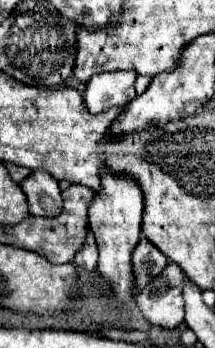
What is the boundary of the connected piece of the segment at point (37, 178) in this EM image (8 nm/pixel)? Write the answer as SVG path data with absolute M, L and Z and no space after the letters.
M32 172L24 182L20 182L32 216L53 218L62 212L62 190L58 186L58 180L52 178L48 172Z

